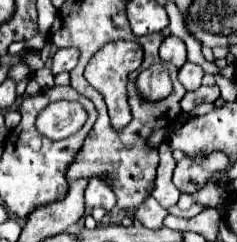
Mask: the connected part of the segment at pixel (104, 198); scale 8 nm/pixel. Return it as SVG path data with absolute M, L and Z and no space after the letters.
M94 177L86 191L84 191L84 201L86 201L86 207L102 207L106 211L112 211L112 207L116 205L116 197L112 193L112 189L102 183L102 179Z

